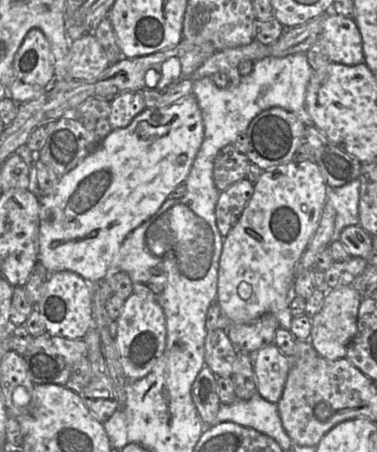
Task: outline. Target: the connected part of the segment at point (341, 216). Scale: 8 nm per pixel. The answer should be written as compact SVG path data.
M359 179L328 189L327 200L332 203L336 212L332 241L340 240L344 228L359 225L359 193Z

